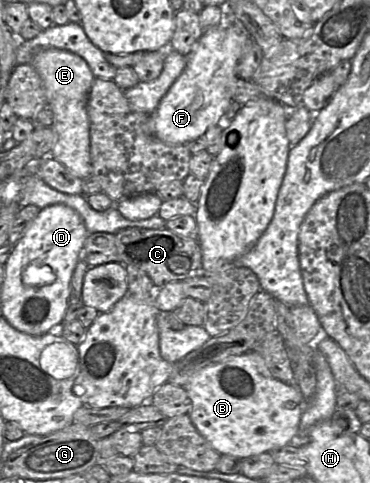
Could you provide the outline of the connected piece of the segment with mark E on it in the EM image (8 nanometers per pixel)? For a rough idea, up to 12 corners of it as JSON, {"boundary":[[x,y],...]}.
{"boundary":[[41,49],[30,64],[54,114],[50,156],[92,174],[87,102],[81,56]]}

